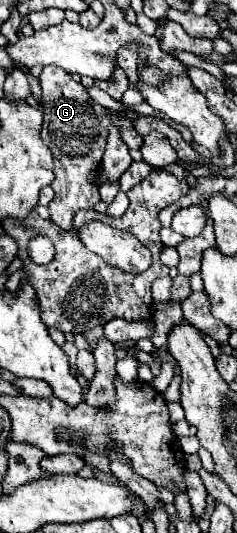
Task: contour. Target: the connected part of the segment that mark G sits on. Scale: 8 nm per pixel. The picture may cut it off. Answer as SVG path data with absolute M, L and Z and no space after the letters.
M48 65L40 73L42 85L42 111L44 111L44 125L42 125L42 141L52 149L54 155L54 199L48 205L50 221L56 223L60 229L72 229L74 213L80 209L92 209L98 201L98 189L88 179L100 167L108 125L112 117L106 115L106 109L96 105L82 83L76 83L62 67Z

